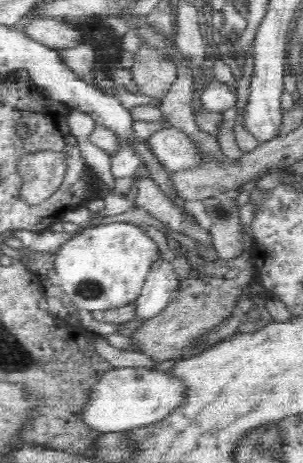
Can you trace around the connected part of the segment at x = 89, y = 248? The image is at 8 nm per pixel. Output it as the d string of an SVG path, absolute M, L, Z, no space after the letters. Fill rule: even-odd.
M114 222L91 226L57 249L54 281L82 310L103 311L129 305L140 296L157 253L157 243L138 225Z

